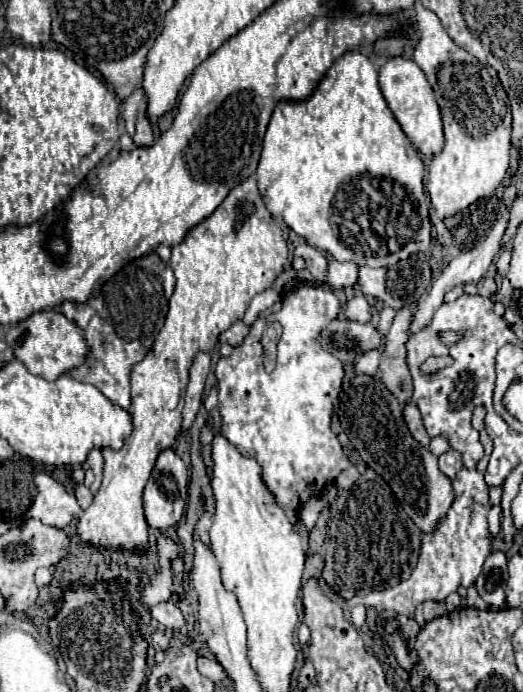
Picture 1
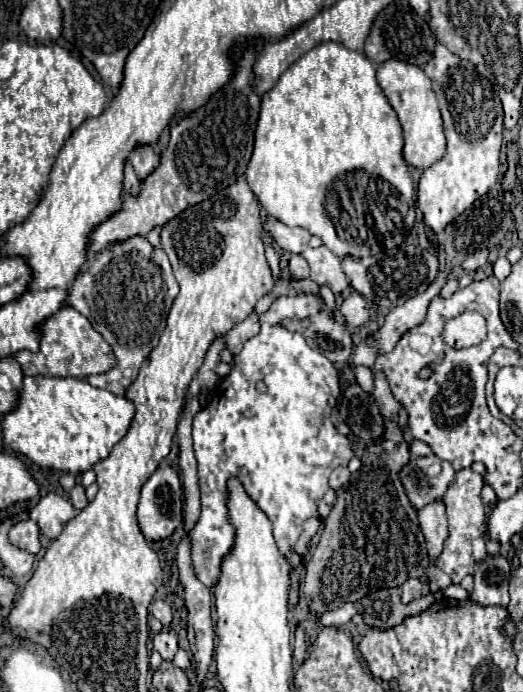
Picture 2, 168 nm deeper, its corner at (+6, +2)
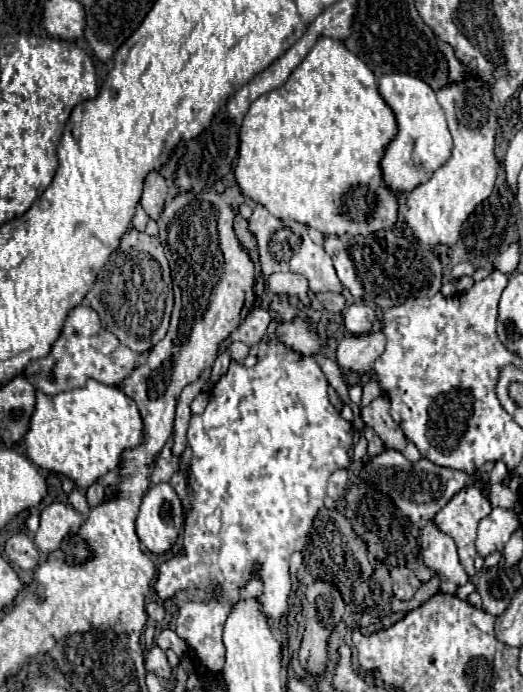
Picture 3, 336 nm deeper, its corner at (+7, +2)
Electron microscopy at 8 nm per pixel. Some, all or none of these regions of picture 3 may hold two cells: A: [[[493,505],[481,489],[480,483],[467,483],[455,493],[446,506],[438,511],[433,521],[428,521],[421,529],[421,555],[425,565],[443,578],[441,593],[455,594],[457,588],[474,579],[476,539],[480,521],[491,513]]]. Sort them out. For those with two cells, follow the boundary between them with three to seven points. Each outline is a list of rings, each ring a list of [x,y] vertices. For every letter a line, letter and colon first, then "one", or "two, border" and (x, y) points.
A: two, border (434, 520), (453, 540), (456, 545), (459, 563), (470, 579)

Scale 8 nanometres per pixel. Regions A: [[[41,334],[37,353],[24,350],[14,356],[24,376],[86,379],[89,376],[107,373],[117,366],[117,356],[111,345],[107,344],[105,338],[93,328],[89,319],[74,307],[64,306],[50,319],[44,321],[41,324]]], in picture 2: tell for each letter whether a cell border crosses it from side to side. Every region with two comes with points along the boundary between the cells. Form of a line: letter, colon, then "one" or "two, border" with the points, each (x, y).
A: one

